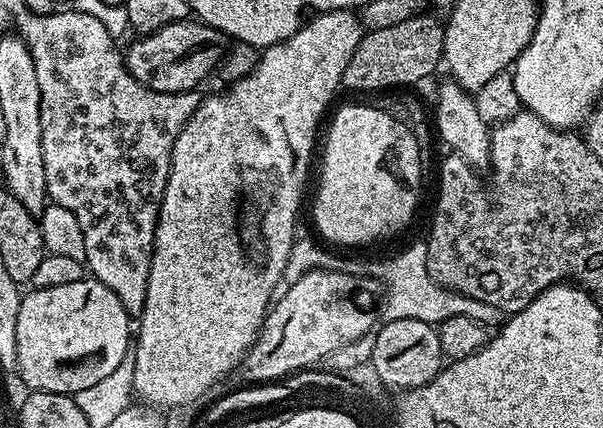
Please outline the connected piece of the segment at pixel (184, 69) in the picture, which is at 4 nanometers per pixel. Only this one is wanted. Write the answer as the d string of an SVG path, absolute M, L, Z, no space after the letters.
M196 19L171 23L154 33L136 38L137 42L124 50L125 66L141 85L160 93L187 93L198 88L197 84L216 70L227 52L227 38L218 29L202 25Z

